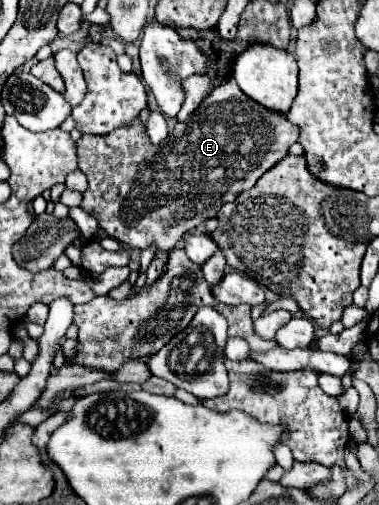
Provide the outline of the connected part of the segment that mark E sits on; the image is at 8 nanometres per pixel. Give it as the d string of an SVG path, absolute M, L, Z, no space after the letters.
M229 77L217 91L211 91L203 103L185 121L177 121L167 139L153 145L145 133L139 117L129 127L119 127L107 135L83 135L77 141L79 169L89 179L89 189L83 193L81 209L99 221L99 227L113 239L131 249L147 249L155 245L155 255L169 255L169 251L183 239L185 233L215 217L225 203L235 201L243 191L251 189L257 179L277 165L287 149L297 141L297 127L275 111L265 111L253 103Z

